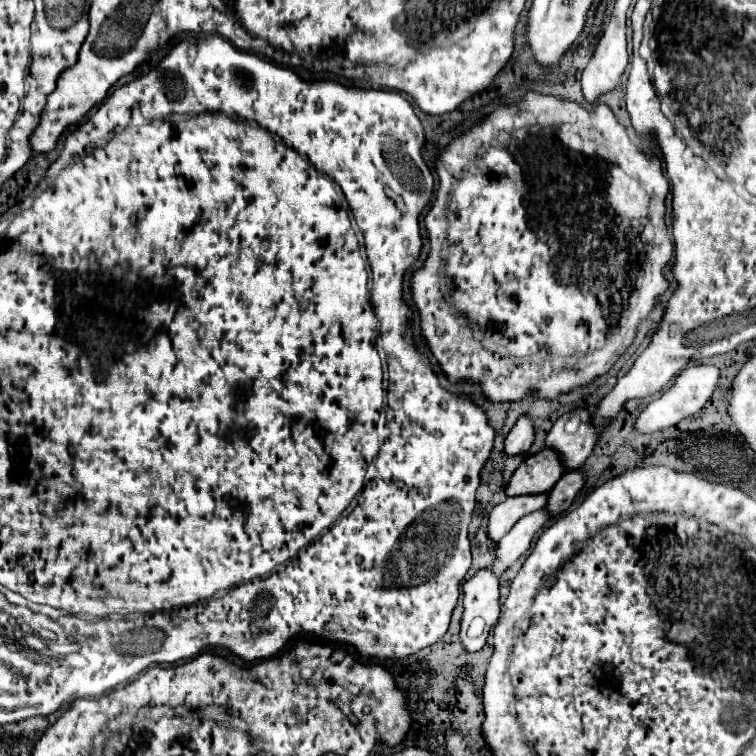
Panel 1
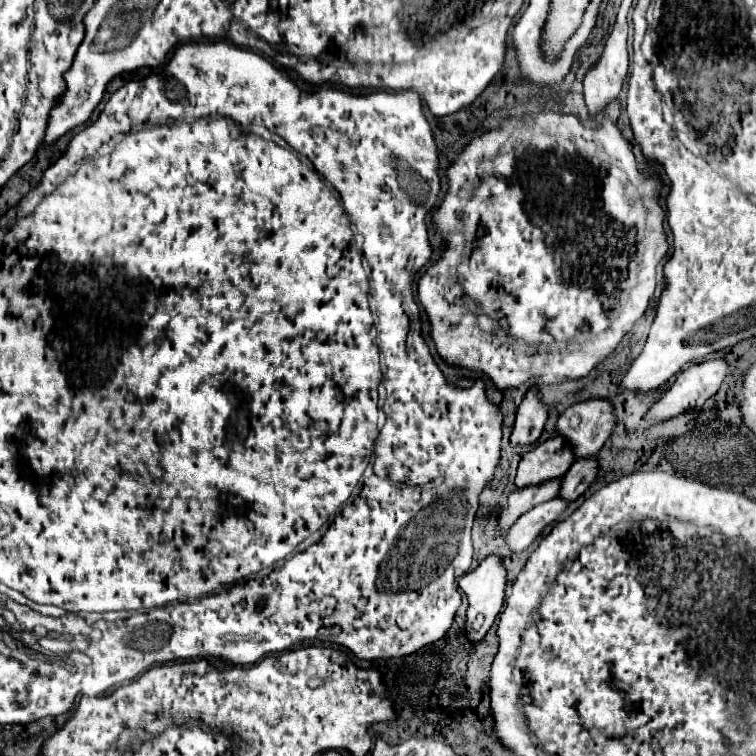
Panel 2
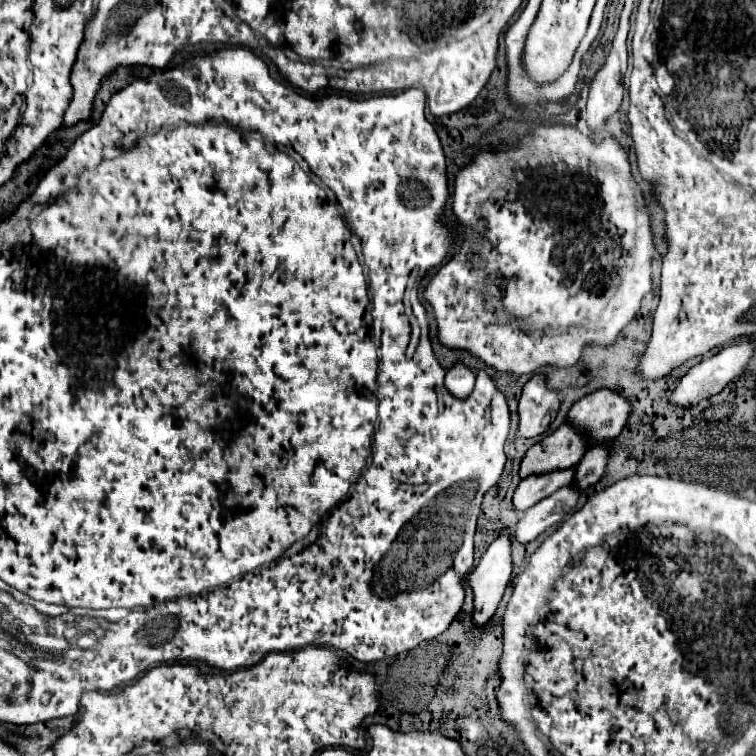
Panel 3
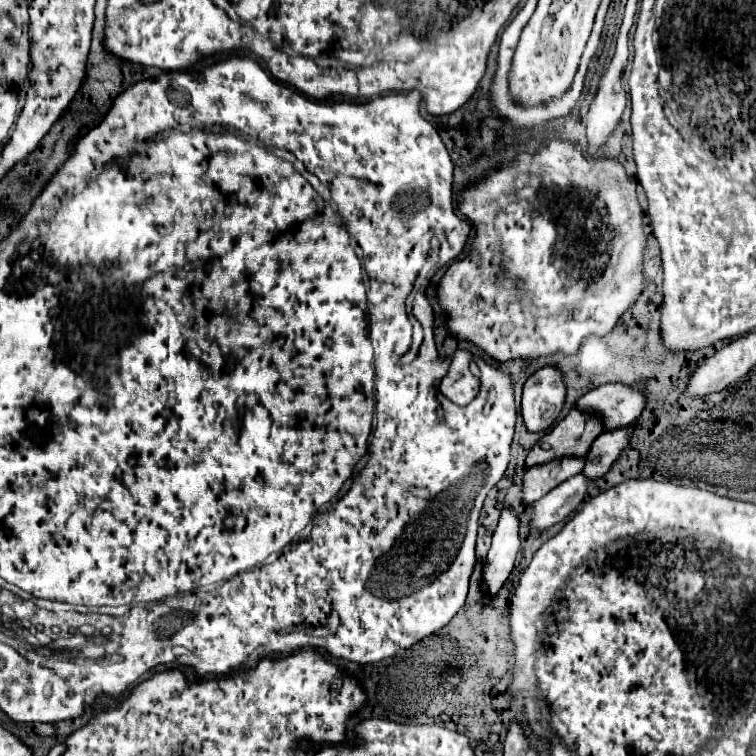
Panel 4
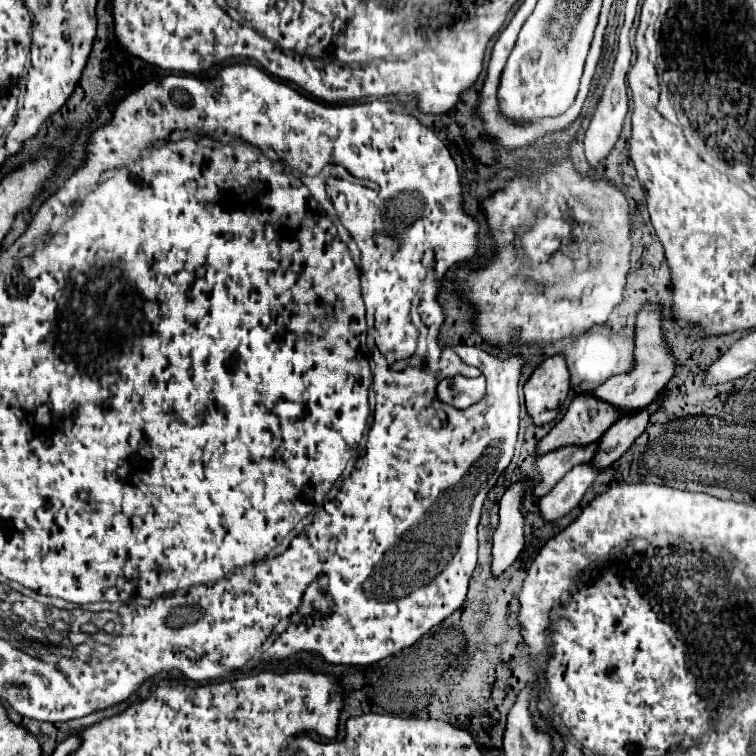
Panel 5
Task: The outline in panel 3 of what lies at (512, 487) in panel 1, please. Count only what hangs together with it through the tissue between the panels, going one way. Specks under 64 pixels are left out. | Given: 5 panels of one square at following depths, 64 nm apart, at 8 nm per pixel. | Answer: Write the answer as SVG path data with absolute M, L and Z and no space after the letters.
M562 424L552 436L546 436L526 452L520 464L520 478L572 468L584 456L586 446L588 442L582 432Z

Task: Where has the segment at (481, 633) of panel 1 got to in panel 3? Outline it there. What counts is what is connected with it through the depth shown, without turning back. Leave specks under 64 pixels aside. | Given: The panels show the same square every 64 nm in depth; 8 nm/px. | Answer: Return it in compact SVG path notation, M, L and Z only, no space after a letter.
M500 536L492 542L480 564L466 576L466 584L474 594L472 622L476 628L484 628L502 600L512 574L510 536Z

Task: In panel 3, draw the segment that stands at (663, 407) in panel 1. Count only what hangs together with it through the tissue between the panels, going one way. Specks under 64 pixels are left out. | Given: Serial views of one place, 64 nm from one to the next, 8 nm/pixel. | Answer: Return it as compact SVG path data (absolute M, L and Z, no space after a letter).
M742 342L742 344L734 344L734 346L728 346L724 350L720 350L718 354L702 360L700 364L692 366L678 382L678 386L674 388L668 404L672 406L692 406L692 404L698 404L700 400L704 398L710 398L714 394L718 394L732 378L736 378L738 374L742 374L744 366L750 362L752 358L752 344L750 342Z

